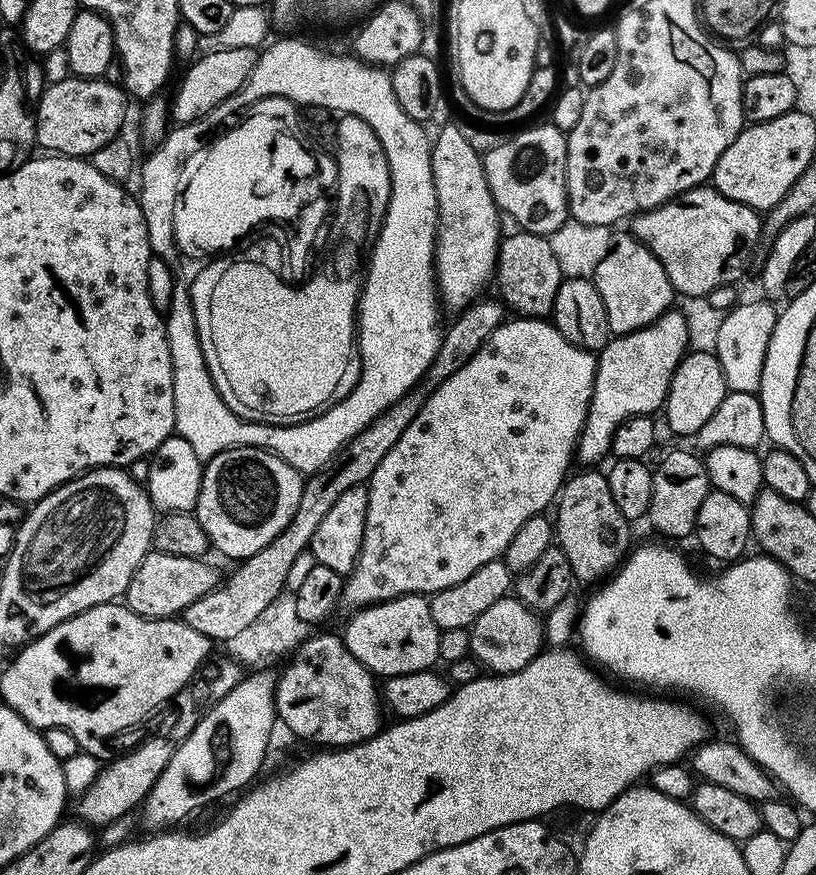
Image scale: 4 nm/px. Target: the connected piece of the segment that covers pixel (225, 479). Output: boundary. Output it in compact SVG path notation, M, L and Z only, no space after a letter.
M228 448L204 464L204 477L194 514L198 522L202 522L202 530L206 530L208 543L215 551L217 548L232 562L249 560L267 544L274 542L274 538L278 538L286 526L290 526L290 518L294 518L294 510L298 510L298 498L302 498L303 489L301 473L273 452L264 448Z

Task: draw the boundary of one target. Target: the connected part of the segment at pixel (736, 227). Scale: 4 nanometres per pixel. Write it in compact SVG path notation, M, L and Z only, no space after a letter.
M701 186L681 192L674 200L659 204L648 212L642 212L631 221L631 235L641 240L662 262L666 278L670 278L673 289L684 296L707 298L710 290L727 284L739 285L756 247L762 241L762 216L759 211L745 204L726 198L712 186Z

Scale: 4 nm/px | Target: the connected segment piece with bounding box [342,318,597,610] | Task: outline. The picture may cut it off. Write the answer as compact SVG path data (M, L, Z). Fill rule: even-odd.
M508 318L499 328L494 330L494 334L490 334L490 338L481 348L476 351L474 358L470 358L470 362L466 362L466 366L462 366L462 370L454 370L454 374L450 374L450 378L439 381L435 385L436 388L431 393L425 395L424 405L418 410L418 414L410 422L410 426L406 426L406 430L402 430L402 438L398 438L398 442L394 442L394 446L390 446L390 450L386 454L386 458L382 458L382 462L378 462L378 470L374 470L371 480L368 481L366 487L368 490L368 509L366 510L366 530L364 531L364 541L362 542L362 550L355 568L352 569L350 575L344 582L343 603L349 604L349 609L359 610L367 608L370 604L380 604L383 600L393 600L399 596L410 596L413 594L431 594L438 590L446 590L446 586L455 586L457 582L463 582L466 578L470 578L470 574L474 574L474 570L478 570L478 566L486 566L486 562L491 560L499 560L503 557L507 546L509 546L514 534L518 533L518 528L522 526L528 519L541 515L545 511L544 507L551 505L553 501L560 495L561 488L564 487L566 477L569 475L568 467L574 464L576 454L576 444L580 440L580 431L586 422L586 414L590 406L590 398L594 390L594 378L596 377L596 361L597 357L593 353L575 348L570 342L566 342L566 338L562 338L562 334L558 334L555 324L544 318Z

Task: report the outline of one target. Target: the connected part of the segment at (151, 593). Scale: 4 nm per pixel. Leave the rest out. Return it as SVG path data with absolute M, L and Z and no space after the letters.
M155 550L148 552L131 578L124 600L132 612L148 619L167 619L183 613L186 606L217 587L220 577L205 559L182 558Z

